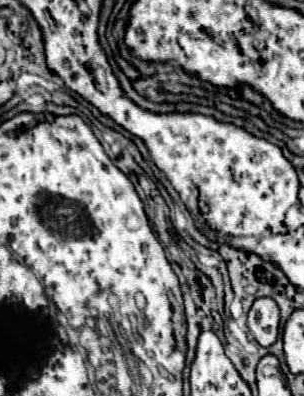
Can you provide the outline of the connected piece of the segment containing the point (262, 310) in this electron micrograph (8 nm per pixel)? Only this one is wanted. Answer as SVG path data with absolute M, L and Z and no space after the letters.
M257 298L251 306L247 326L261 346L271 346L279 336L279 306L273 298Z

